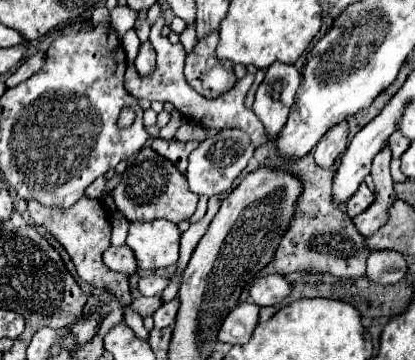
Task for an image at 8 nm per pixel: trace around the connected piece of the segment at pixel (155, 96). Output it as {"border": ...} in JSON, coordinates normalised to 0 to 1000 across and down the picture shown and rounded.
{"border":[[[386,44],[381,61],[361,83],[361,117],[366,117],[366,133],[376,144],[376,194],[371,194],[371,206],[361,217],[333,217],[323,178],[308,178],[304,183],[304,206],[299,206],[299,239],[304,239],[304,250],[323,272],[352,272],[361,283],[366,278],[414,283],[439,322],[448,322],[458,339],[487,344],[496,356],[511,356],[511,361],[559,361],[559,356],[588,361],[602,378],[612,411],[631,406],[641,394],[641,356],[622,333],[622,322],[612,317],[612,306],[607,300],[593,300],[593,289],[588,289],[593,261],[602,256],[602,244],[612,233],[612,211],[607,206],[593,206],[588,217],[578,217],[564,233],[564,244],[554,244],[545,261],[535,261],[525,272],[492,272],[443,217],[443,156],[448,156],[443,128],[434,117],[429,122],[414,122],[400,100],[390,100],[386,94],[390,72],[395,72],[395,50]]]}

